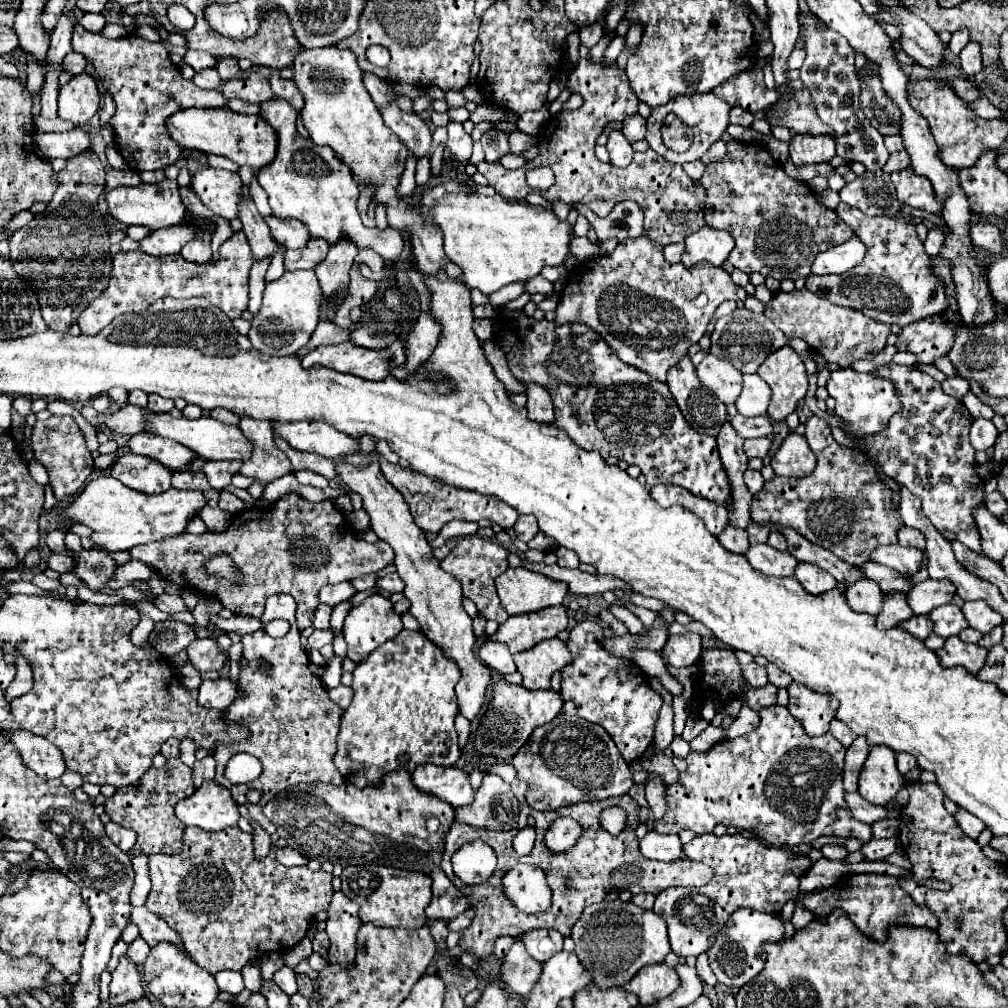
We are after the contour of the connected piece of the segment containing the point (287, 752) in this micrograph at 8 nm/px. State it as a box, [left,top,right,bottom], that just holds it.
[213,593,343,835]

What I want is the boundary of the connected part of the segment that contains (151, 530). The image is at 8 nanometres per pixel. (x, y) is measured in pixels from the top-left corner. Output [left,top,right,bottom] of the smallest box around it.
[63,475,207,553]

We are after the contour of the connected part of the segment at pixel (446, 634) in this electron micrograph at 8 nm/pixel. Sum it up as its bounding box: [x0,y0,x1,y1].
[335,461,491,721]

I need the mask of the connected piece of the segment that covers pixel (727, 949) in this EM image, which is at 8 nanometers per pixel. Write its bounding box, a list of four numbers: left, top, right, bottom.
[707,909,785,989]

